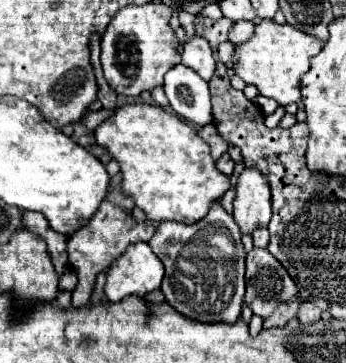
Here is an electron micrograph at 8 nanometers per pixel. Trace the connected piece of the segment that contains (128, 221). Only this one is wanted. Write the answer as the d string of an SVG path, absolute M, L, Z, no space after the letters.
M101 204L97 214L91 218L87 226L83 226L79 232L75 232L69 238L69 264L75 268L79 282L73 290L73 304L85 306L91 300L97 274L103 272L111 260L115 260L127 246L135 242L149 242L155 232L155 224L151 222L135 222L133 216L127 216L127 212L117 204Z

